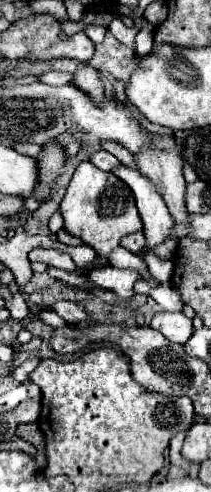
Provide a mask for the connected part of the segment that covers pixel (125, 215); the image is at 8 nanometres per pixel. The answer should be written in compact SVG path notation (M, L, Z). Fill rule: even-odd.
M89 160L77 166L61 200L61 214L65 218L65 230L81 238L85 244L93 246L101 258L107 258L109 252L119 246L119 240L123 236L143 230L131 188L115 174L99 170Z

